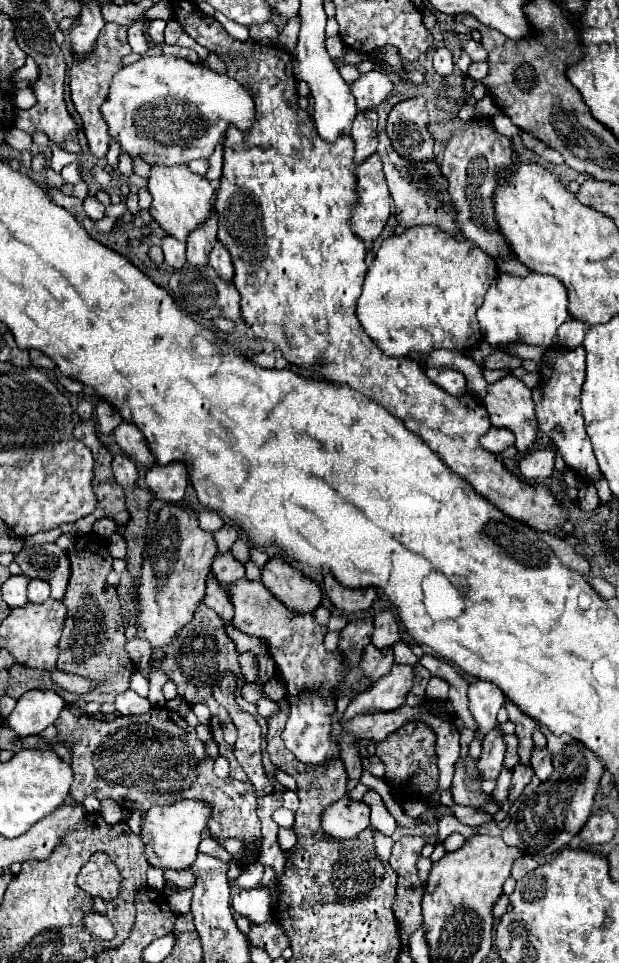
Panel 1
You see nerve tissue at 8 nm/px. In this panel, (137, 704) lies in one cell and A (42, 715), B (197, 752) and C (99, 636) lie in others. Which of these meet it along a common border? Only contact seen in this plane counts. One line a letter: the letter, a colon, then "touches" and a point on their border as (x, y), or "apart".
A: apart
B: touches (136, 714)
C: touches (120, 693)

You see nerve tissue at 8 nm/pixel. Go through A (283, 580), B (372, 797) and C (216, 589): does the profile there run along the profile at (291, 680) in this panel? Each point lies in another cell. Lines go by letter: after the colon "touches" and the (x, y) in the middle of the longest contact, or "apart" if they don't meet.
A: touches (281, 601)
B: apart
C: touches (232, 605)

